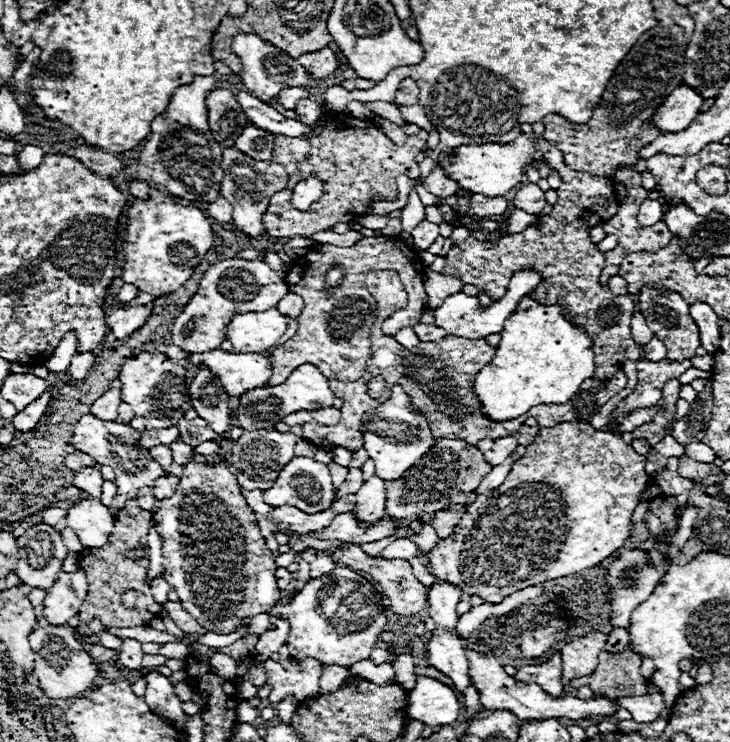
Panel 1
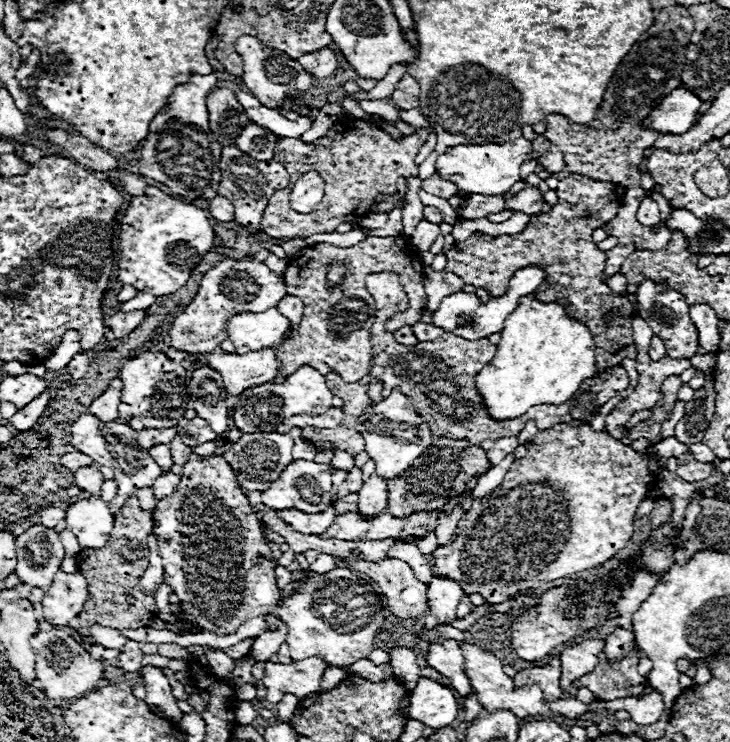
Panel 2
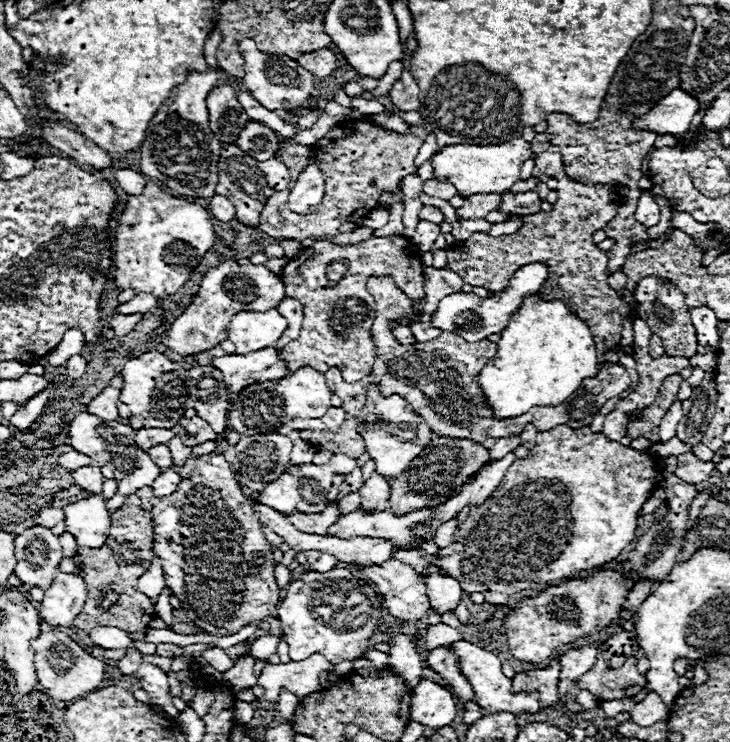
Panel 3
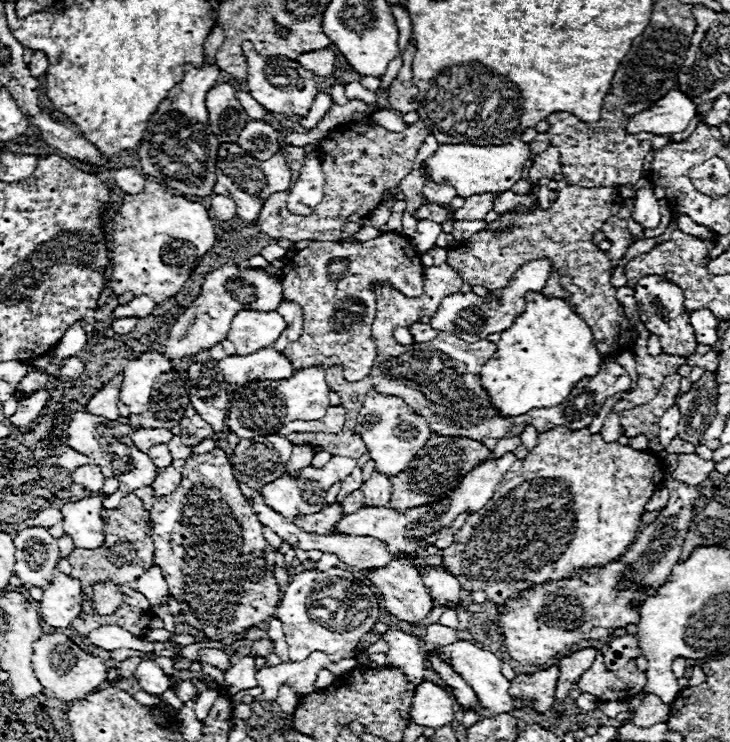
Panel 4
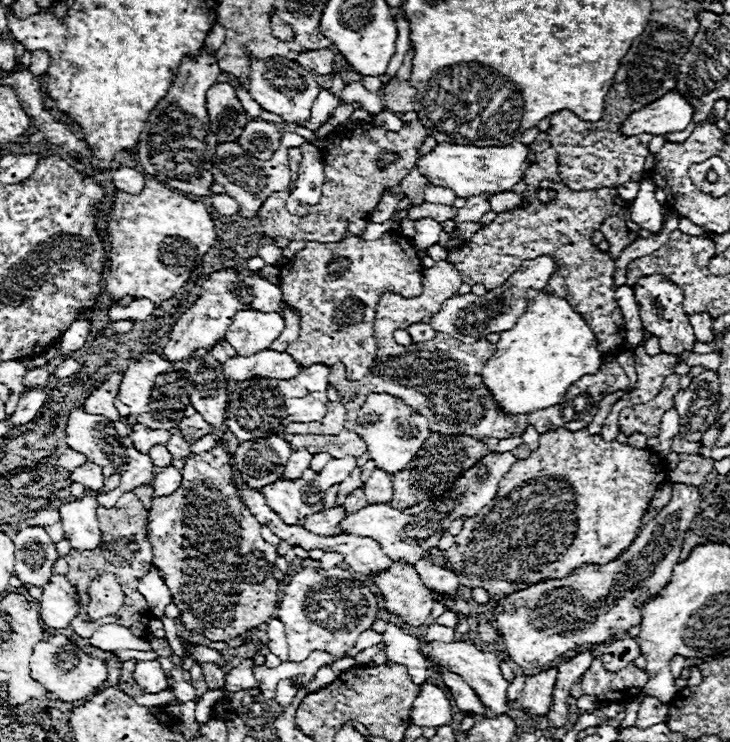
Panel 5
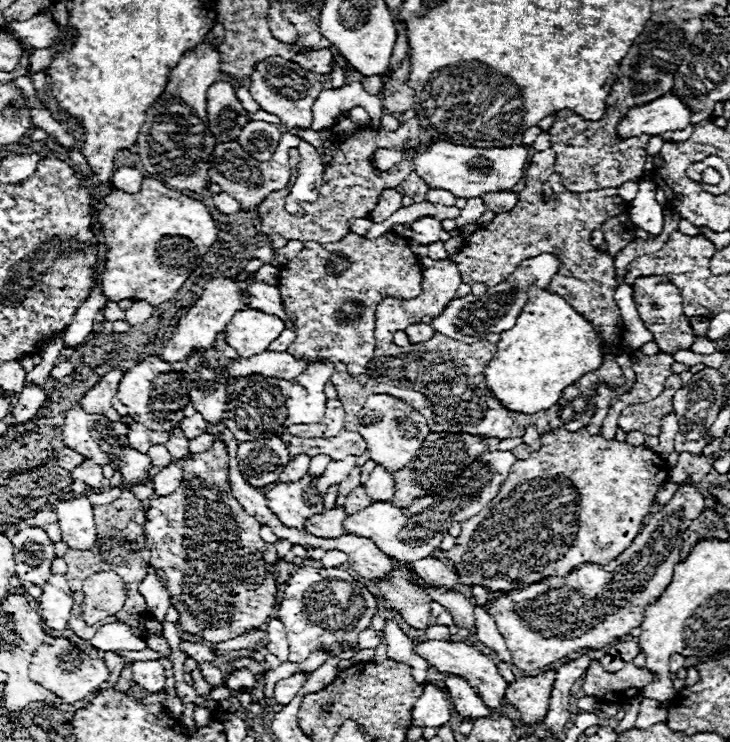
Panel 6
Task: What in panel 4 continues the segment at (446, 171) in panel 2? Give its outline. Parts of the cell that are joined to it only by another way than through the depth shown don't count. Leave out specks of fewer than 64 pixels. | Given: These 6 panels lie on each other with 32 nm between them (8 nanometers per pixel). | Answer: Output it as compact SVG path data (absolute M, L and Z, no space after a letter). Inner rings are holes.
M522 140L504 146L472 146L472 144L440 144L438 150L422 162L428 176L436 184L448 184L458 196L468 198L474 194L500 194L510 190L522 176L522 168L530 158L530 146Z

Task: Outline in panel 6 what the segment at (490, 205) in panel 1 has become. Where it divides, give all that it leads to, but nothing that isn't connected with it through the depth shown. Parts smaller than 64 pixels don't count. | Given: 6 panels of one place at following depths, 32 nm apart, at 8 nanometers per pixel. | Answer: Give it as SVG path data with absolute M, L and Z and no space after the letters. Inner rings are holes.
M468 198L468 204L462 208L462 214L456 218L456 228L464 228L468 224L478 222L478 218L486 212L482 198Z

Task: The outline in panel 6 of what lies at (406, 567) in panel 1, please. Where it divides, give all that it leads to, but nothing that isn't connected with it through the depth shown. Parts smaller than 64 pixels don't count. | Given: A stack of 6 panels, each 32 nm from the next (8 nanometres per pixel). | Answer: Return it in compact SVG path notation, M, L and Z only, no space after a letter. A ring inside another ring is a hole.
M394 568L390 578L378 582L380 590L384 592L388 608L396 610L406 624L418 630L426 630L432 626L430 622L430 604L432 600L424 590L408 582L408 570L406 568Z

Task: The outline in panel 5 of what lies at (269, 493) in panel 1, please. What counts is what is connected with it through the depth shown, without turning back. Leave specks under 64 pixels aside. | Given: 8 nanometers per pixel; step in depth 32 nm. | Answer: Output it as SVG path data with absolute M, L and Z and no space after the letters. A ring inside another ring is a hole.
M332 458L320 474L316 474L316 472L312 472L312 470L308 468L308 470L302 474L302 478L298 478L298 480L276 480L276 482L264 486L264 488L262 488L262 490L264 490L264 498L266 498L268 506L270 506L272 510L276 510L276 514L278 514L286 524L294 526L294 524L298 524L300 520L304 520L308 514L316 514L316 512L324 510L324 492L326 492L332 484L338 484L340 480L344 480L344 478L350 474L350 470L354 470L354 468L356 468L356 458L342 458L342 460Z

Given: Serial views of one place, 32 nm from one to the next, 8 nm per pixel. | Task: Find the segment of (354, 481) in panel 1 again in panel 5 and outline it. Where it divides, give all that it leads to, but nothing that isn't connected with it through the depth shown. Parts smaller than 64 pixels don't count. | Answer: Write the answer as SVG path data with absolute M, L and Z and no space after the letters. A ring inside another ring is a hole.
M354 468L354 470L352 470L352 474L350 474L344 482L340 482L338 502L342 504L342 502L344 502L344 498L346 498L352 490L356 490L356 488L360 488L360 486L362 486L362 480L360 480L360 468Z

